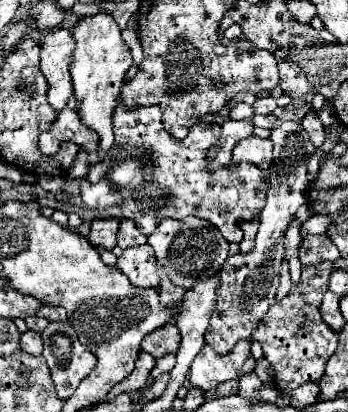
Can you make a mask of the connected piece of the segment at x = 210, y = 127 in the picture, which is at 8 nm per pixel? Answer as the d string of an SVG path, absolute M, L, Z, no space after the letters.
M119 100L113 116L113 126L117 138L117 144L113 148L115 154L121 148L129 152L139 148L151 148L151 160L157 166L157 170L143 174L143 162L135 158L117 158L117 164L113 164L113 168L107 174L107 178L123 190L123 216L133 220L143 234L151 234L161 218L185 218L193 214L217 226L227 242L239 244L243 240L241 224L257 218L263 208L267 192L267 170L259 170L255 164L249 162L237 162L233 166L227 164L215 168L207 166L205 152L219 140L219 124L199 122L189 130L187 138L177 140L163 130L161 110L157 106L131 112L125 110L125 106Z

